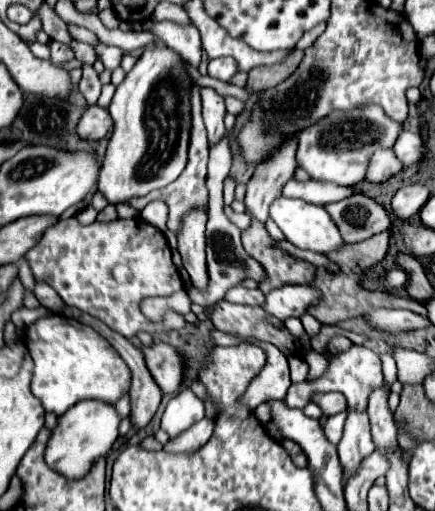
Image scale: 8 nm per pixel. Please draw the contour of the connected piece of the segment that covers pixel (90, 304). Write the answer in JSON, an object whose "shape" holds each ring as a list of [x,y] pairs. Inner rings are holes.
{"shape":[[[75,216],[67,220],[59,220],[39,240],[35,248],[27,252],[27,260],[33,268],[35,280],[45,280],[49,286],[57,290],[57,294],[63,298],[67,306],[79,308],[99,320],[103,320],[109,328],[115,332],[133,338],[137,332],[149,332],[149,334],[161,334],[161,332],[179,332],[187,322],[183,314],[167,312],[161,322],[151,322],[141,312],[141,302],[145,298],[155,296],[171,296],[173,292],[183,288],[181,276],[171,260],[171,248],[167,244],[165,234],[145,222],[143,218],[131,218],[131,220],[113,220],[113,222],[93,222],[89,226],[83,226]]]}

